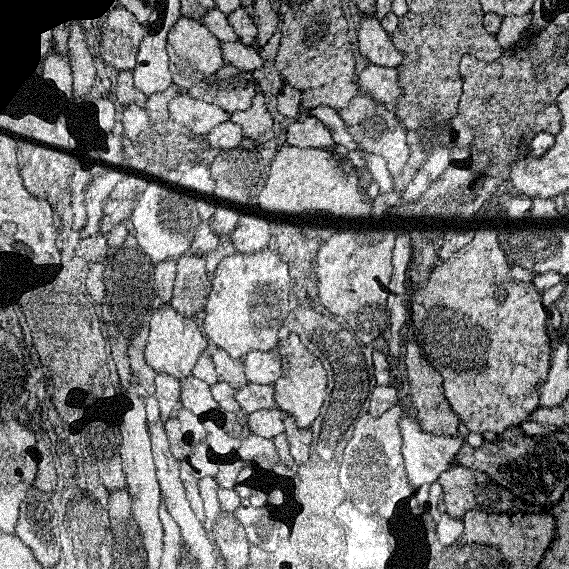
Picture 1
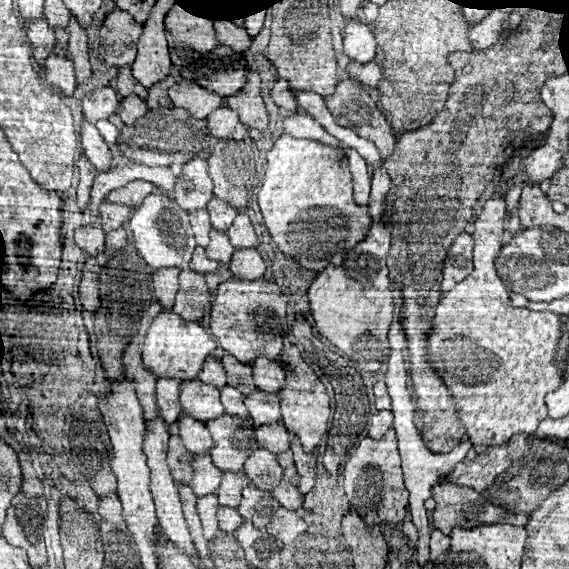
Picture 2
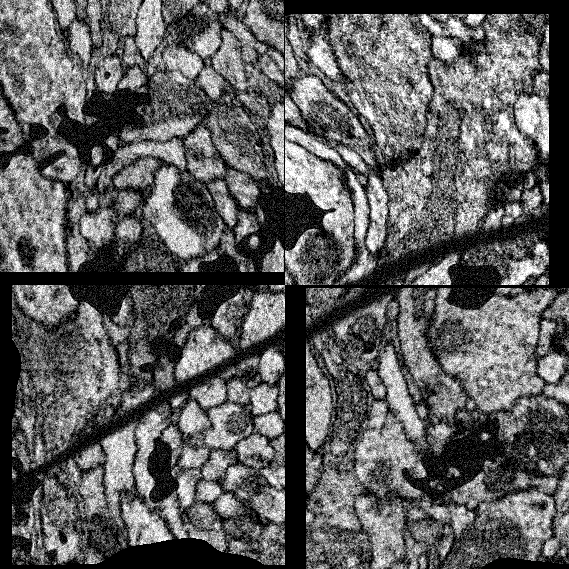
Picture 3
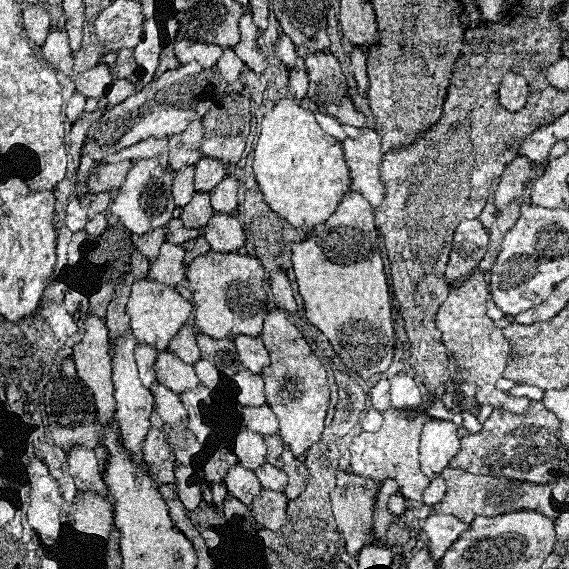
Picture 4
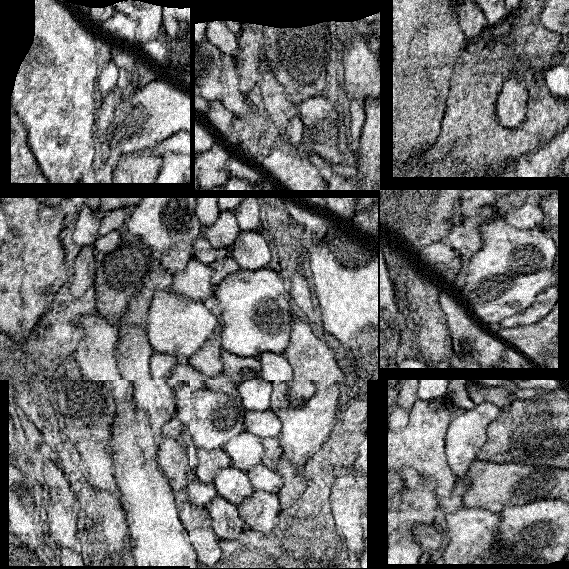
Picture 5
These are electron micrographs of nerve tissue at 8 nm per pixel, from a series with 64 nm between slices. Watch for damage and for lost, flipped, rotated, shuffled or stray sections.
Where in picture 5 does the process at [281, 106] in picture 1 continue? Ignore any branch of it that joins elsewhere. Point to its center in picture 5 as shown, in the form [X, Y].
[295, 132]

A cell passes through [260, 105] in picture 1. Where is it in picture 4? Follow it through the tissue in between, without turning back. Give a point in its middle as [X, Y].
[250, 50]

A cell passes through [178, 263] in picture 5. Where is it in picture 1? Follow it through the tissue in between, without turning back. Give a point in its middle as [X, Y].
[165, 274]

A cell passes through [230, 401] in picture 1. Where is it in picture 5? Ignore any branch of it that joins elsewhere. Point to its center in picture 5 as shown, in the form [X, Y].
[216, 381]

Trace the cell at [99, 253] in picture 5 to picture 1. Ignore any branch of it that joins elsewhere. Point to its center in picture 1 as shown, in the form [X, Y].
[118, 235]

